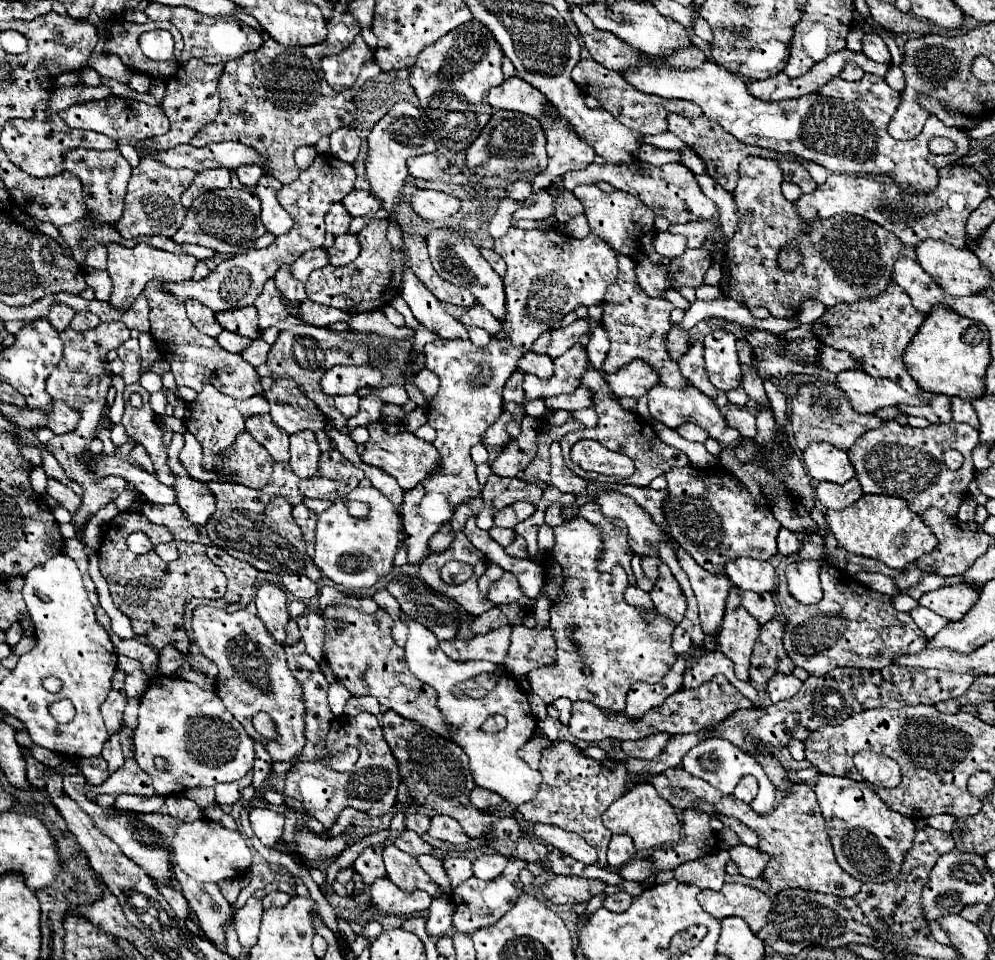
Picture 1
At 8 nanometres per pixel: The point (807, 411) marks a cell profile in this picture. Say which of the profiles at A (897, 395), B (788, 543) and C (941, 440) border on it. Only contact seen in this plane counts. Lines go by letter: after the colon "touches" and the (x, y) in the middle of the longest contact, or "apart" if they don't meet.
A: touches (848, 401)
B: apart
C: touches (863, 433)

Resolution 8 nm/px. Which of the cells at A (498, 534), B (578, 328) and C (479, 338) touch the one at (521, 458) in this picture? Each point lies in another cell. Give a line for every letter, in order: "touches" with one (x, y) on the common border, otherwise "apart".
A: apart
B: apart
C: apart

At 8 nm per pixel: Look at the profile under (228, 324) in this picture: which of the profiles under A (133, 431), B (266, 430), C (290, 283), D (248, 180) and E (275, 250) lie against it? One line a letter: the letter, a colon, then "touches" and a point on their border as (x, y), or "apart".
A: apart
B: apart
C: apart
D: apart
E: touches (233, 308)

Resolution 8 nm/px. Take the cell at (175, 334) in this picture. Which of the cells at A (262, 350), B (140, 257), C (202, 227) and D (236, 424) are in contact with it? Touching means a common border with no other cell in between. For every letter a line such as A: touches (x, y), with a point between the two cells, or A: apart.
A: touches (246, 361)
B: touches (149, 281)
C: apart
D: touches (227, 395)

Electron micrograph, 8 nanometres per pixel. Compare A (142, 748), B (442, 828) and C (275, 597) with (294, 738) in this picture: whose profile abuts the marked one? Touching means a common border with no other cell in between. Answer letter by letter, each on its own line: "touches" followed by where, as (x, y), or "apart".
A: touches (232, 714)
B: apart
C: touches (267, 630)

